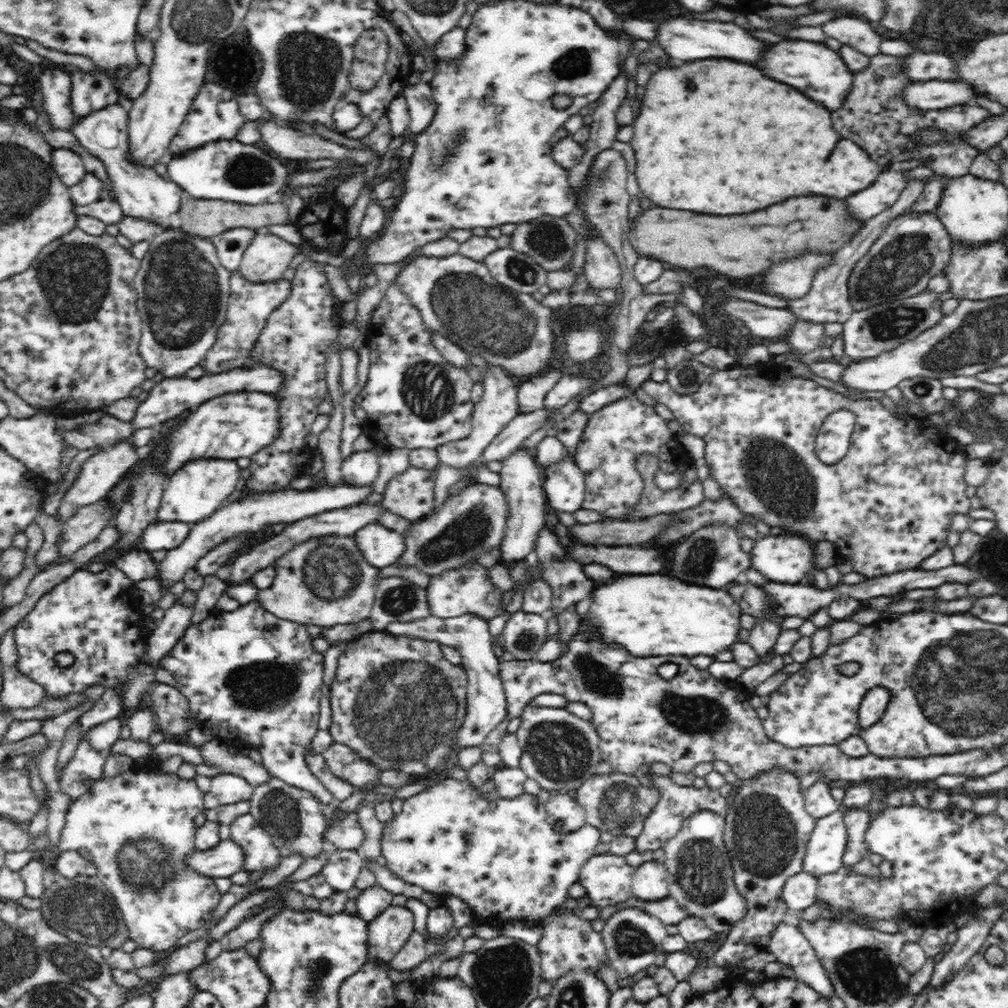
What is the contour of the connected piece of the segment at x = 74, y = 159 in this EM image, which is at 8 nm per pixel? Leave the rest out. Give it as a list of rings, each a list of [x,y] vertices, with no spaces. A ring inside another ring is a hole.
[[[51,147],[52,167],[66,186],[71,187],[85,175],[85,163],[82,156],[72,148]]]

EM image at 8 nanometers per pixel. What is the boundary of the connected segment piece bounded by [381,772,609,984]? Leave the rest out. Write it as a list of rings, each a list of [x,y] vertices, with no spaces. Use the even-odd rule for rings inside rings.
[[[454,772],[450,776],[442,777],[440,780],[426,784],[419,791],[410,793],[402,798],[402,802],[404,803],[400,813],[385,822],[386,828],[381,843],[381,854],[386,858],[386,866],[390,871],[394,872],[402,880],[421,886],[426,892],[431,892],[433,895],[442,896],[443,894],[446,897],[456,896],[456,898],[460,898],[468,906],[468,910],[472,910],[473,918],[476,918],[476,921],[482,920],[484,924],[494,926],[494,922],[532,922],[534,928],[538,926],[540,938],[538,938],[535,947],[539,952],[539,982],[554,984],[556,980],[560,980],[568,972],[590,971],[591,974],[597,974],[600,968],[608,965],[609,958],[604,939],[602,939],[602,931],[594,930],[592,922],[588,918],[582,918],[580,914],[574,912],[575,908],[566,906],[568,898],[570,898],[570,892],[568,892],[570,886],[574,882],[578,882],[582,865],[589,856],[596,852],[596,846],[601,843],[601,830],[599,828],[596,828],[593,824],[584,823],[580,828],[572,829],[571,831],[558,831],[558,829],[554,829],[550,825],[546,816],[545,804],[540,802],[538,795],[522,791],[511,797],[500,795],[496,800],[487,800],[482,797],[479,788],[472,784],[472,780],[460,772]]]

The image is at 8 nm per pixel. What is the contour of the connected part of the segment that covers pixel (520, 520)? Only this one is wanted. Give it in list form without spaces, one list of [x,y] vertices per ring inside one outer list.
[[[517,450],[502,461],[500,488],[507,500],[508,517],[506,517],[506,532],[499,544],[499,563],[512,567],[517,562],[527,561],[535,556],[538,538],[546,528],[546,491],[544,491],[541,469],[535,463],[533,452]]]

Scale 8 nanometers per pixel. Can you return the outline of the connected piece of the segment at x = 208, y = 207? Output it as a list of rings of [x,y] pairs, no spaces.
[[[214,197],[193,198],[177,208],[174,221],[182,228],[198,235],[213,237],[230,228],[249,226],[258,229],[270,225],[289,224],[287,207],[278,198],[264,202],[238,202]]]

